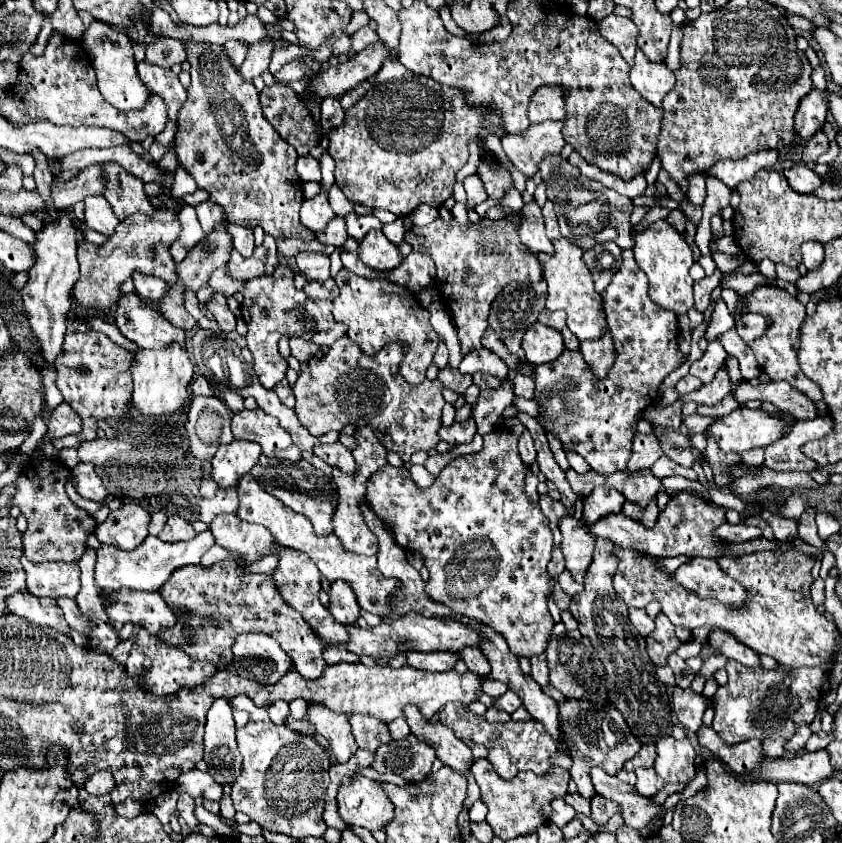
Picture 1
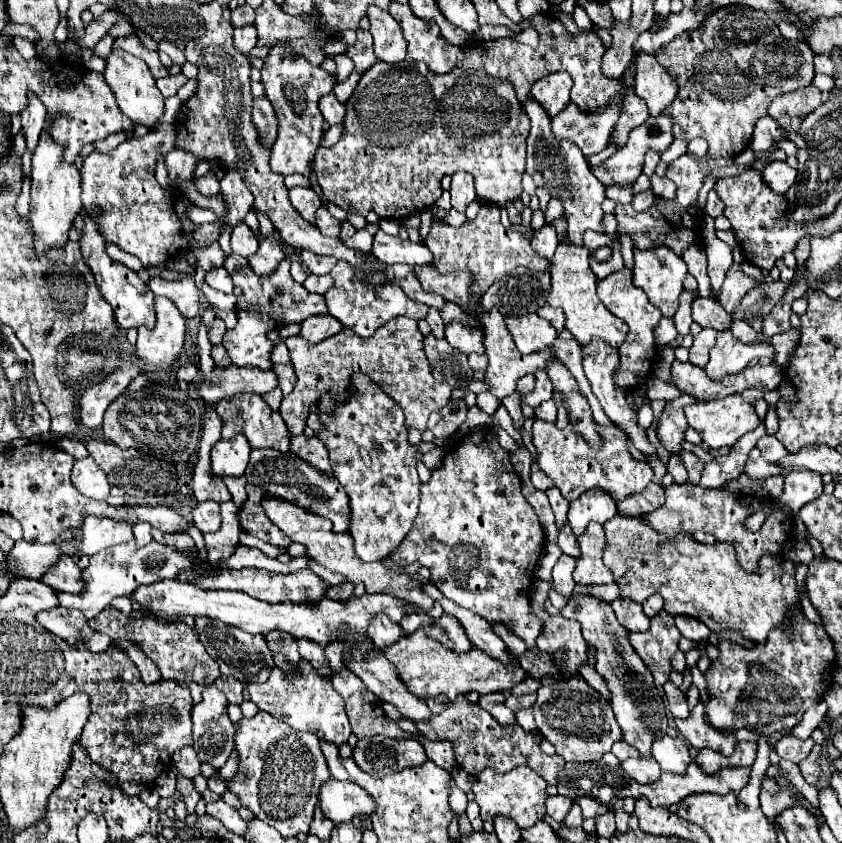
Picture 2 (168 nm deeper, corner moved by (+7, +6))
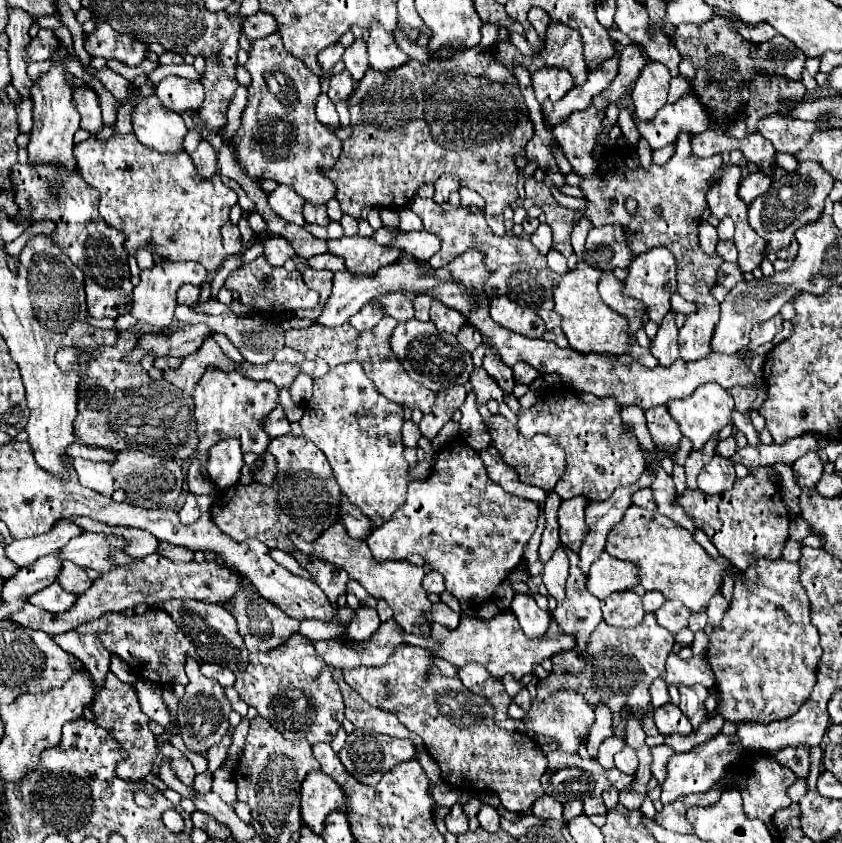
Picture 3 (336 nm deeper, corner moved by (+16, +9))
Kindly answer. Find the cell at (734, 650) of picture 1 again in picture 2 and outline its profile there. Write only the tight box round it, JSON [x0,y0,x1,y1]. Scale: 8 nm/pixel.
[675,615,711,641]

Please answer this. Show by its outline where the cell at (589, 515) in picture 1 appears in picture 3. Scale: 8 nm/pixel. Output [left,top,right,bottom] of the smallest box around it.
[558,496,588,552]

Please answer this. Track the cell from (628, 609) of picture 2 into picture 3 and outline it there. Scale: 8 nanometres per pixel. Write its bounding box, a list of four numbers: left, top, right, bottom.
[602,592,644,628]

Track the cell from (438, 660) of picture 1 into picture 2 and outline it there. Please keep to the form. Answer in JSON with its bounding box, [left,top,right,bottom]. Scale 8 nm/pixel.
[367,613,405,649]

